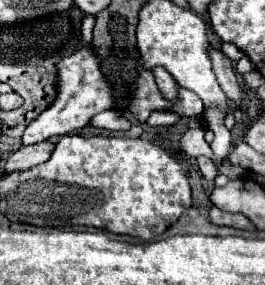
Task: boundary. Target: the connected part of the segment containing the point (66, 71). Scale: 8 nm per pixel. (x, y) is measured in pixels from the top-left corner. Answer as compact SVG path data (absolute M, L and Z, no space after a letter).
M89 46L79 48L69 58L63 58L57 70L59 70L59 94L55 102L25 128L21 138L23 146L43 142L53 136L65 136L77 132L85 128L95 114L111 108L111 86L103 82L103 76L99 74L99 62L95 62L95 54L91 54Z

